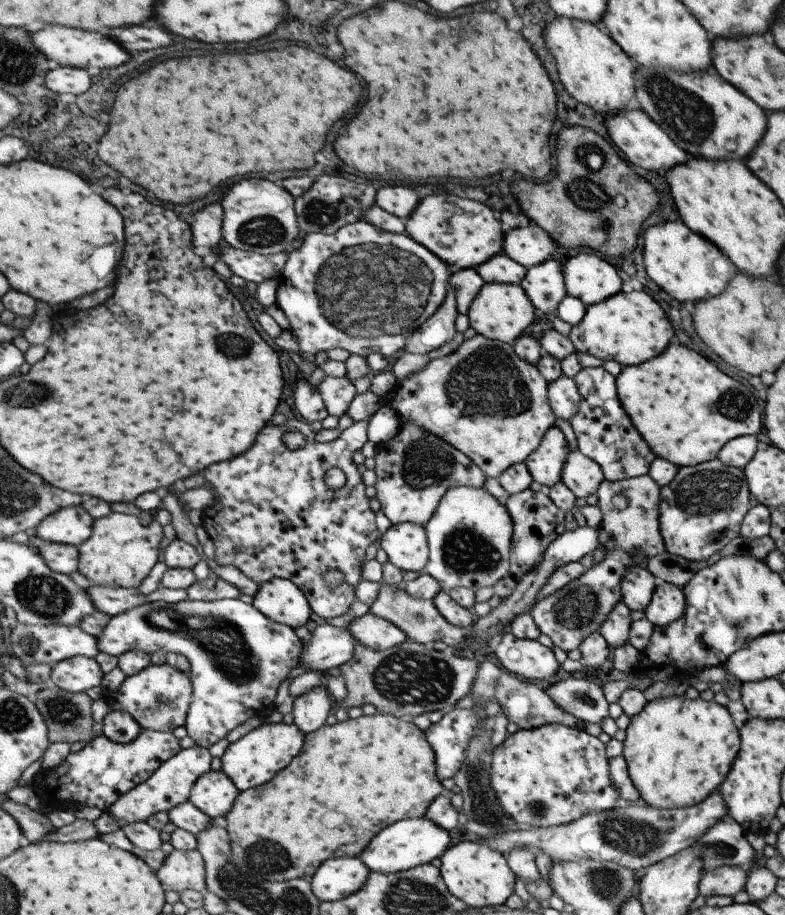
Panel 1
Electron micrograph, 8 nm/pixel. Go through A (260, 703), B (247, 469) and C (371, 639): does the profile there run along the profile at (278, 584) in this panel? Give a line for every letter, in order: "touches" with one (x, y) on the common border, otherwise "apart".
A: touches (270, 618)
B: touches (295, 584)
C: apart

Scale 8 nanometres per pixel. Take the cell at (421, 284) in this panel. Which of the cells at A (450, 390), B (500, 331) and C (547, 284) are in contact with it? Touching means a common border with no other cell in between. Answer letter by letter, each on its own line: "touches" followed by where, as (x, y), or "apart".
A: apart
B: touches (472, 297)
C: apart

